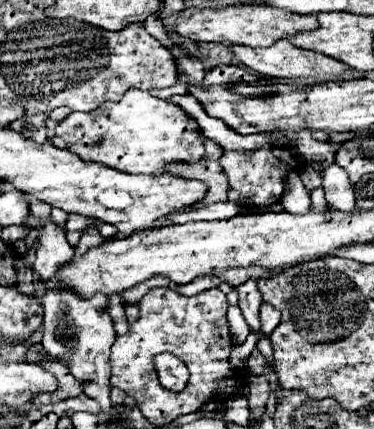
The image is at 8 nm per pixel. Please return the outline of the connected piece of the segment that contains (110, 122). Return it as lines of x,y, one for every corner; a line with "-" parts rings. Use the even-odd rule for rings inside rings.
130,89
120,103
106,101
92,113
70,113
56,125
56,135
68,143
82,161
102,163
124,173
164,175
168,163
194,163
204,157
200,125
178,105

